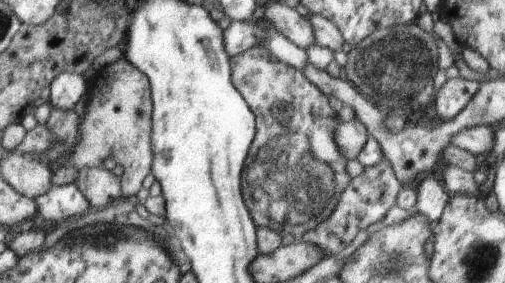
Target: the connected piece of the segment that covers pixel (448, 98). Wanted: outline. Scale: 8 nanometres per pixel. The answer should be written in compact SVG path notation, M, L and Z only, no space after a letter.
M454 75L438 89L435 95L436 113L443 121L455 118L479 90L478 81Z

